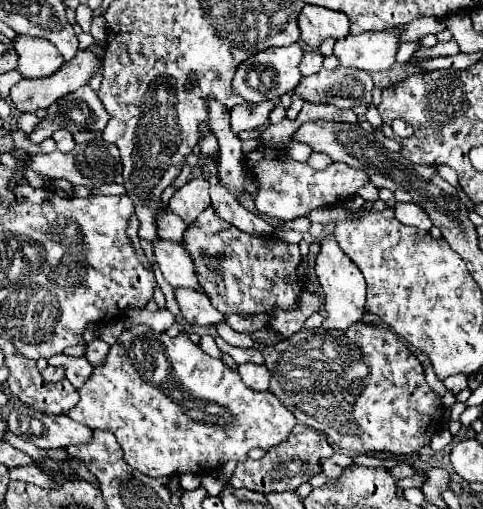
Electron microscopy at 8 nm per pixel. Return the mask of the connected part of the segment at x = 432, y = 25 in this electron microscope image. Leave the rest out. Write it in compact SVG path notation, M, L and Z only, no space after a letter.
M418 17L414 21L410 21L408 25L404 25L402 31L402 41L420 41L424 35L436 35L440 31L444 31L446 25L440 19L430 19L430 17Z

